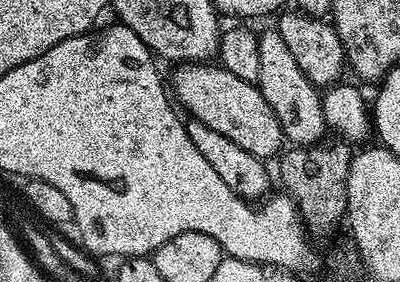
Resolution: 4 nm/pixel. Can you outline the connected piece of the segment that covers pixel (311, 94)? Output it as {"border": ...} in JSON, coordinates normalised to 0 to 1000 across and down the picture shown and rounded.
{"border":[[[678,96],[660,117],[645,121],[643,184],[653,195],[653,227],[643,238],[643,298],[653,337],[663,337],[663,365],[683,379],[708,450],[715,496],[730,518],[778,518],[805,504],[818,468],[813,408],[803,408],[808,348],[800,319],[770,273],[753,238],[743,238],[743,209],[723,184],[713,138],[703,138],[695,99]]]}

